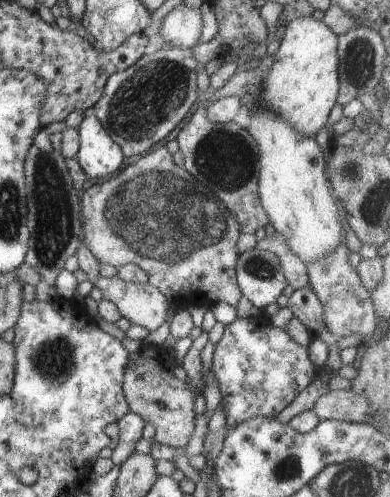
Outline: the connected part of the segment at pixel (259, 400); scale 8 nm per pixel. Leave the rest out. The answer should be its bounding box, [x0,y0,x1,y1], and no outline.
[210,318,318,433]

